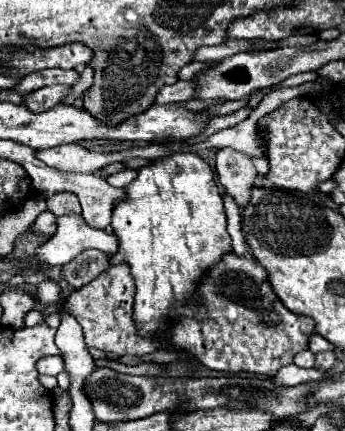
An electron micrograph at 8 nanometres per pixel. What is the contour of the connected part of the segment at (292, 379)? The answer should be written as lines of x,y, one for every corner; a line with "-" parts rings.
286,365
282,367
282,371
278,371
278,375
274,375
274,381
280,385
298,385
304,381
316,381
326,377
326,373
320,373
318,369
302,369
298,365

